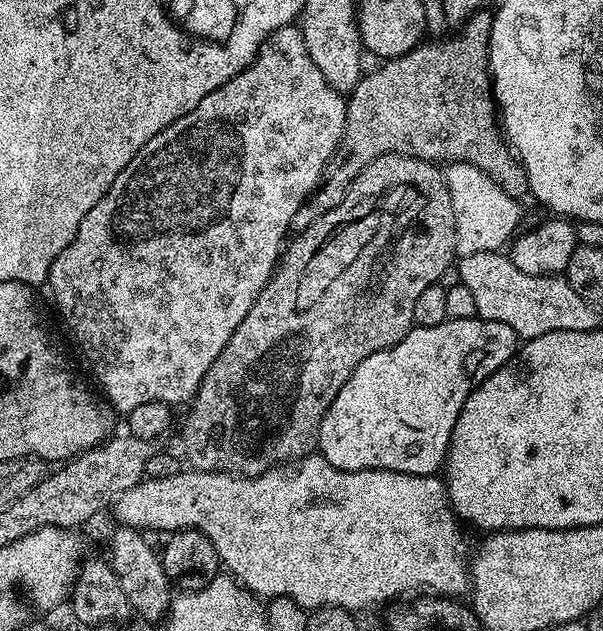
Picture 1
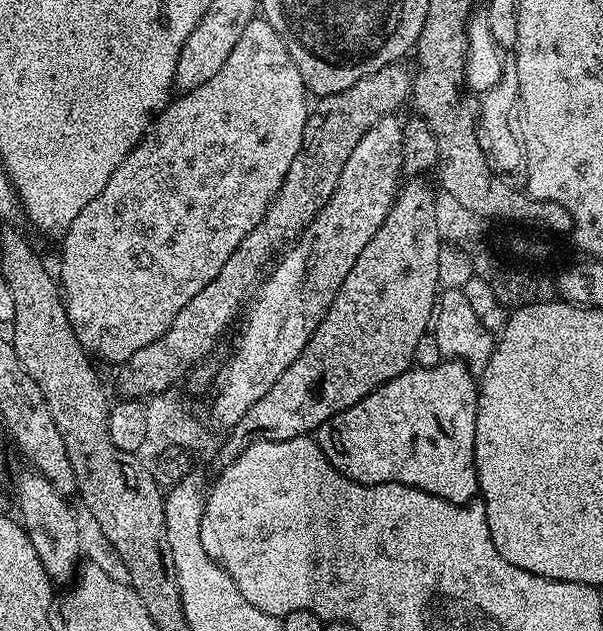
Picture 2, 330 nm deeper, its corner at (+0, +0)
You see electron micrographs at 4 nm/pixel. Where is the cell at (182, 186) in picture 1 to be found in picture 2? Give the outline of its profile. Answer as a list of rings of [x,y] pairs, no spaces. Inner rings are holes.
[[[253,18],[246,26],[246,30],[242,30],[242,38],[234,42],[234,50],[230,50],[230,58],[222,62],[222,70],[218,70],[214,78],[202,82],[202,86],[177,95],[177,100],[173,99],[153,119],[148,131],[137,142],[130,155],[120,163],[118,170],[114,170],[114,174],[110,174],[110,182],[106,182],[106,190],[102,190],[102,194],[98,194],[94,202],[82,206],[78,218],[74,218],[74,222],[70,222],[70,226],[62,234],[64,245],[60,248],[58,283],[64,297],[64,309],[68,321],[72,323],[72,333],[76,336],[76,340],[84,351],[95,357],[97,361],[100,359],[113,366],[122,365],[135,352],[142,350],[142,346],[150,346],[150,342],[162,338],[174,322],[178,310],[182,310],[182,306],[186,306],[186,302],[190,302],[190,298],[194,298],[194,294],[198,294],[198,290],[202,290],[202,286],[206,286],[206,282],[210,282],[214,274],[222,270],[222,266],[226,266],[226,258],[230,258],[230,254],[238,250],[238,242],[242,242],[242,238],[246,238],[246,234],[250,234],[250,230],[254,230],[254,226],[262,222],[270,202],[279,194],[282,182],[286,178],[286,170],[290,170],[290,162],[294,162],[302,146],[310,104],[303,99],[302,74],[298,74],[298,66],[294,66],[294,58],[290,58],[283,42],[277,41],[276,36],[273,35],[274,31],[274,26],[270,26],[268,20]]]

